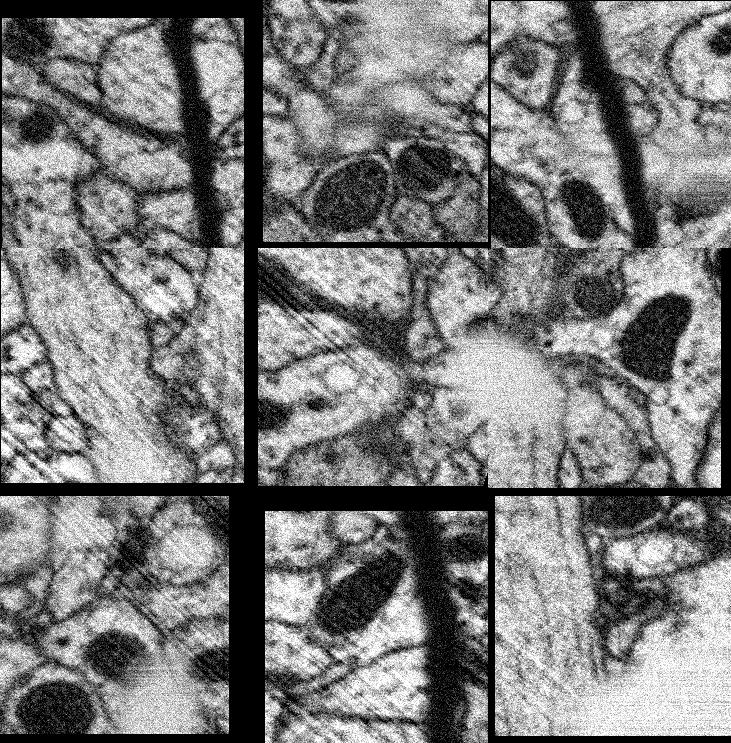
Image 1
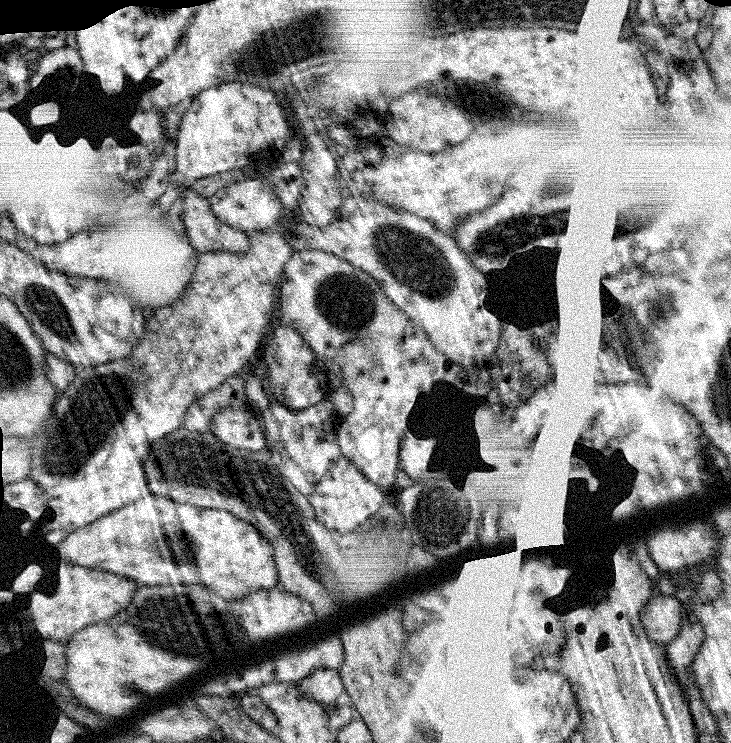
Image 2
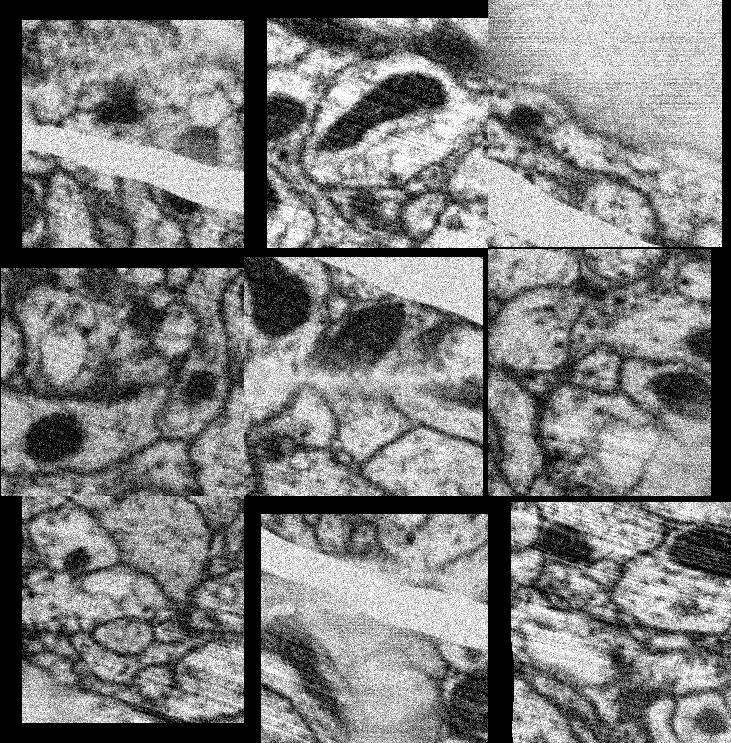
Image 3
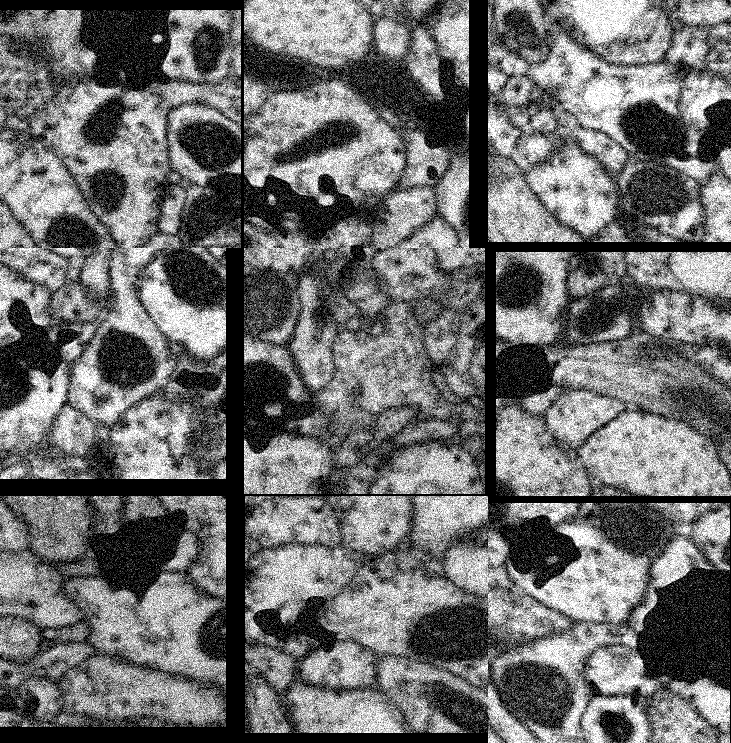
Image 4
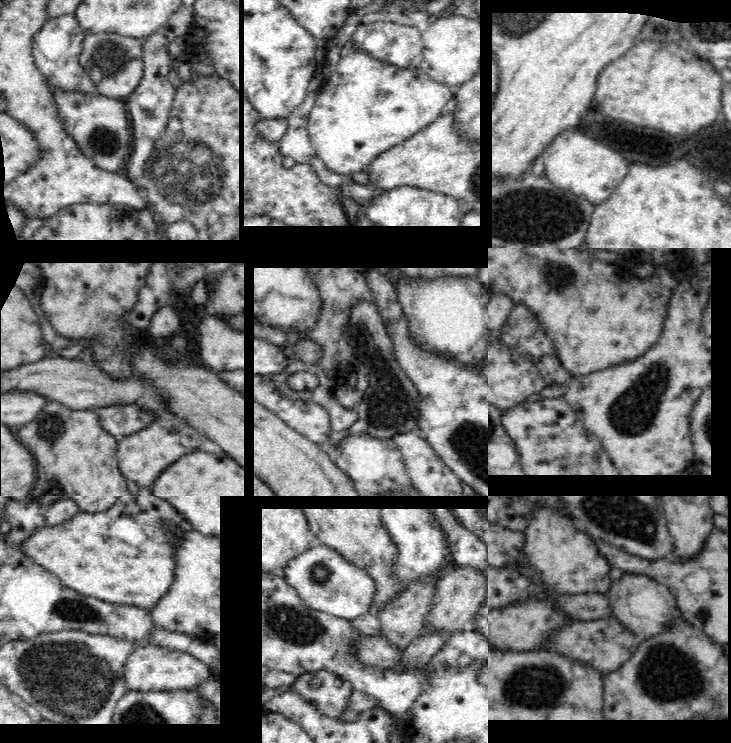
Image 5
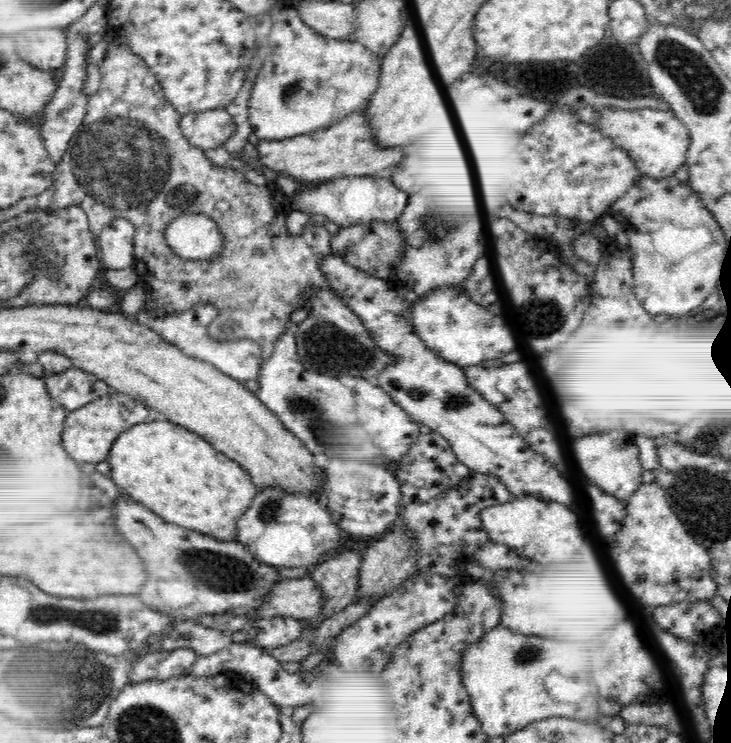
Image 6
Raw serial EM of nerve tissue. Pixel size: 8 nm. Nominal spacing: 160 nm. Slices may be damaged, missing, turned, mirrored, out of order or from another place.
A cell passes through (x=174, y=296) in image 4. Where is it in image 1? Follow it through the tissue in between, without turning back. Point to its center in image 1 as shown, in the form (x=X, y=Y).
(x=727, y=617)

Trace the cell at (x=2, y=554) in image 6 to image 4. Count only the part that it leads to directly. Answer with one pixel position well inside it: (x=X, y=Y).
(x=601, y=588)

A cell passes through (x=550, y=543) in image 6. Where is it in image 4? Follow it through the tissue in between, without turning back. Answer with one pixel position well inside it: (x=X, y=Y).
(x=0, y=242)

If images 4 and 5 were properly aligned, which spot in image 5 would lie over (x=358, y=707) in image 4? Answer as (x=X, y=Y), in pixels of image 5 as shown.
(x=444, y=283)

